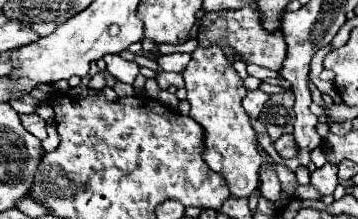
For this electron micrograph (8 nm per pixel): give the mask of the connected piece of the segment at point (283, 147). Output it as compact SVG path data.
M282 135L276 143L274 143L276 151L284 157L284 159L292 159L298 155L298 147L296 147L296 141L292 135Z

